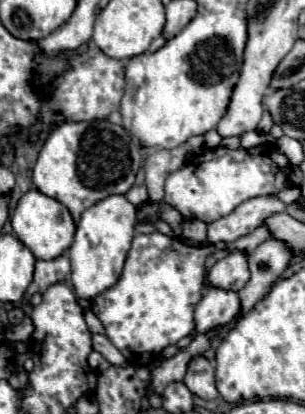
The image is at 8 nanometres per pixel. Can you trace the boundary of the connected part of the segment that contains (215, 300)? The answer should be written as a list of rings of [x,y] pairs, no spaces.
[[[211,287],[195,305],[195,329],[211,331],[215,327],[231,323],[239,315],[239,295]]]

